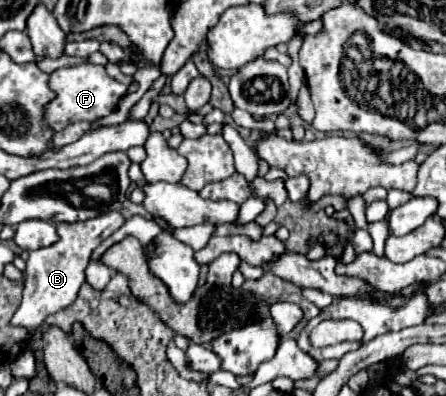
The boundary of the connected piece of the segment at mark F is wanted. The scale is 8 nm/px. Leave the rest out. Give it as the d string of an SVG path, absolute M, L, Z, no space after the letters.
M88 62L52 72L50 74L50 88L58 94L56 100L52 100L46 106L46 120L54 132L66 128L72 122L80 122L80 120L92 122L92 120L108 116L116 108L120 98L124 98L128 94L128 86L110 78L106 74L104 66L96 66L96 64L88 64Z

